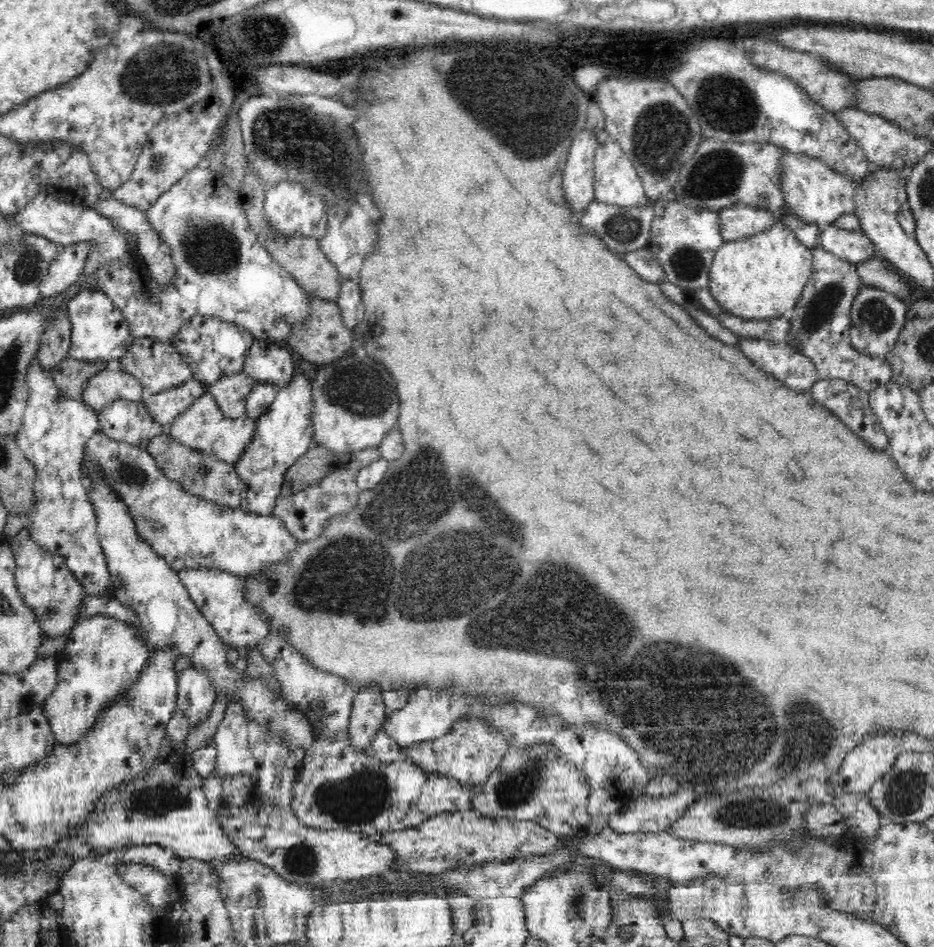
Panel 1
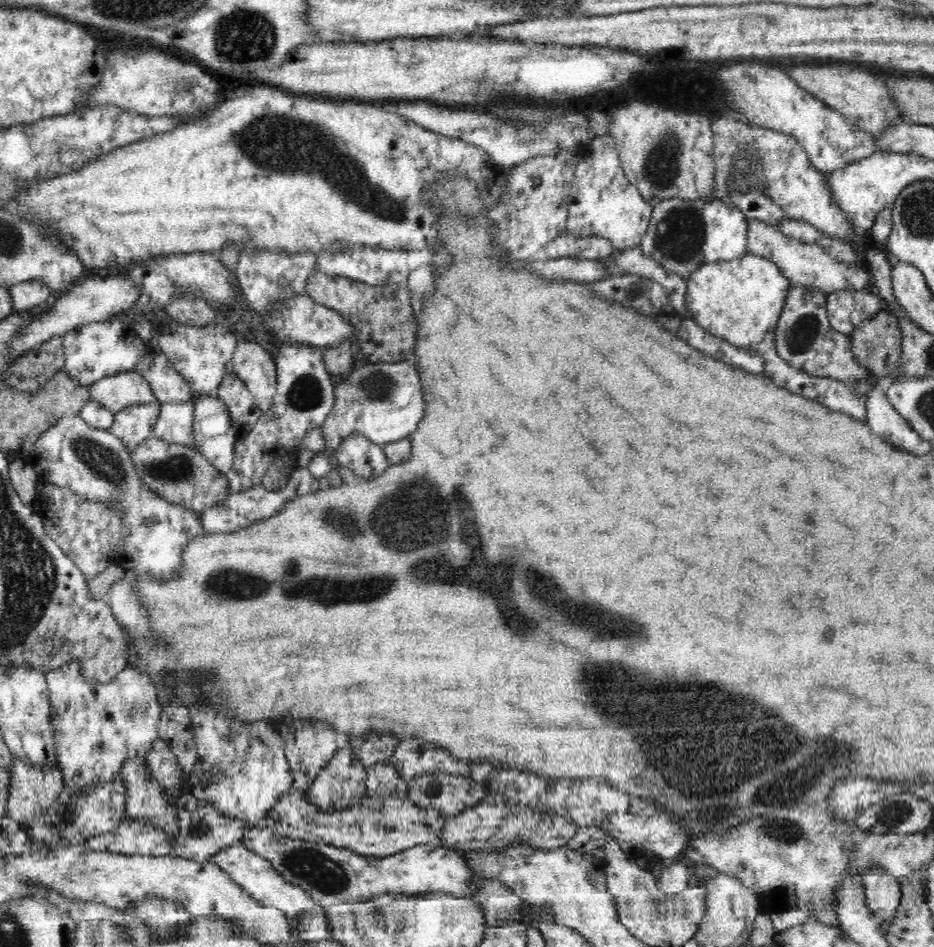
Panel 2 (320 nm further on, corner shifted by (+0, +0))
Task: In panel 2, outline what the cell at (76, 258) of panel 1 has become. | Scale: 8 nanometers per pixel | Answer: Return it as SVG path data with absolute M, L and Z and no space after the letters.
M42 279L16 283L11 286L10 291L14 299L14 310L17 312L26 311L36 305L45 306L54 298L54 292Z

